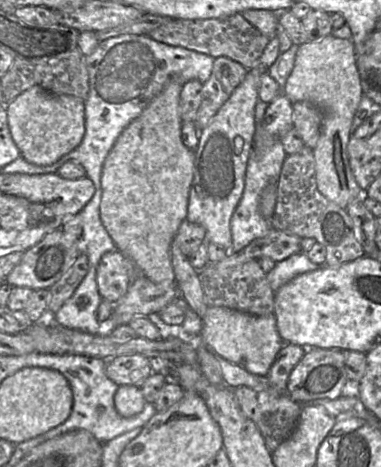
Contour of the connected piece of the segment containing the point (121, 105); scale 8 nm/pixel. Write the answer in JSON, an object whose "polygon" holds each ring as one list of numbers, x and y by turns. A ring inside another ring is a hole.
{"polygon":[[129,33,102,40,86,57,89,94,85,102,85,134,81,143,73,151,64,155,64,163,79,162,85,168,86,176,95,186,92,199,80,212,83,232,79,240,79,254,81,252,87,255,89,269,71,298,52,315,52,321,55,324,92,335,99,333,101,325,97,319,97,310,102,297,97,286,97,267,105,253,116,249,100,219,101,176,104,161,117,138,170,81,184,85,190,80,198,80,204,84,211,75,215,59,197,51,158,42,148,35],[81,297,89,300,84,308,78,306,78,299]]}

